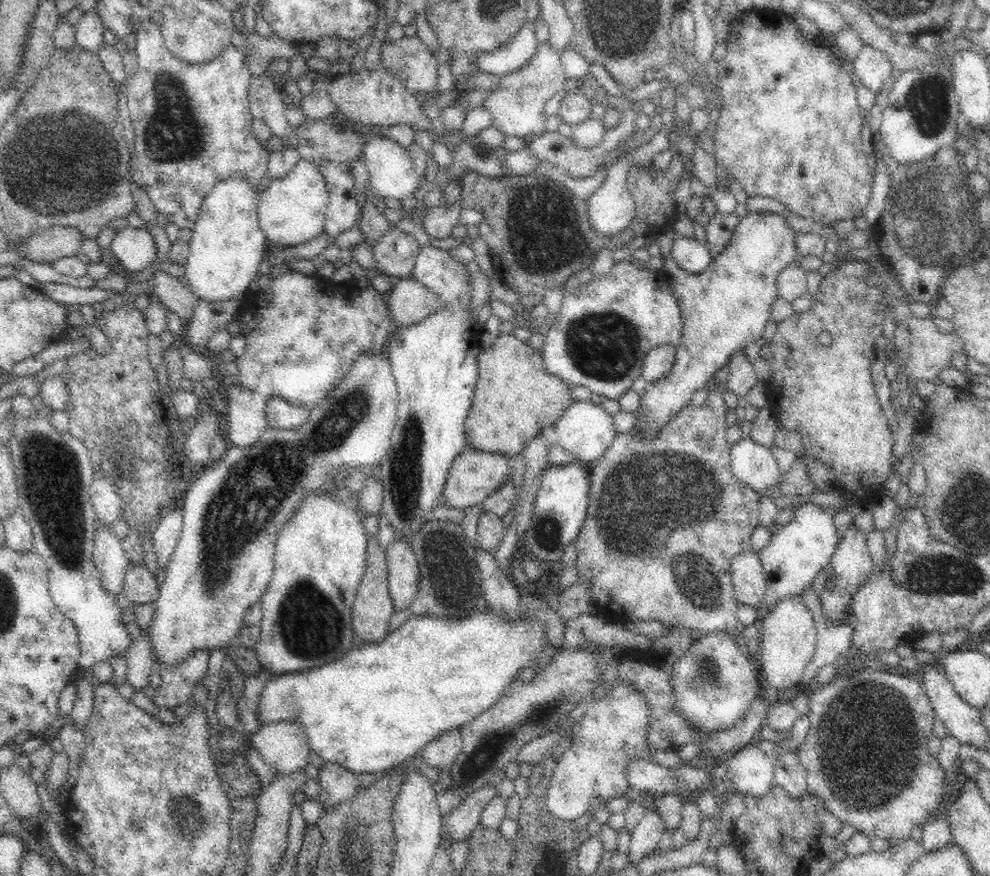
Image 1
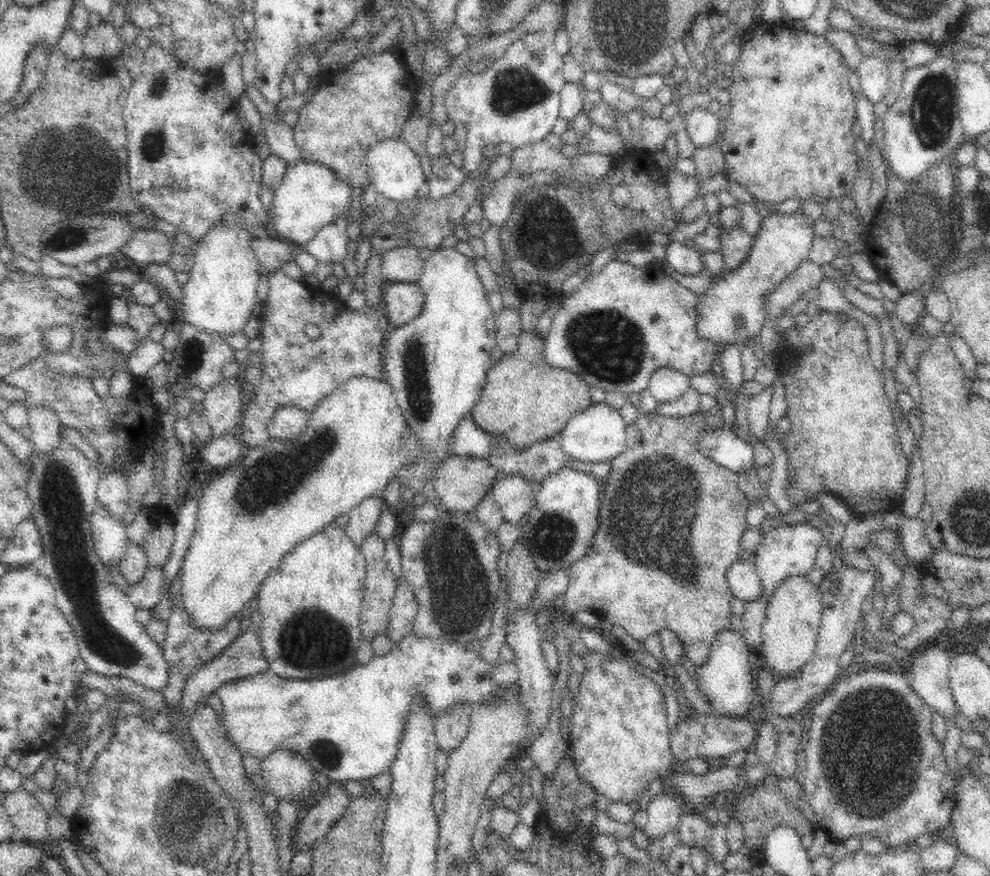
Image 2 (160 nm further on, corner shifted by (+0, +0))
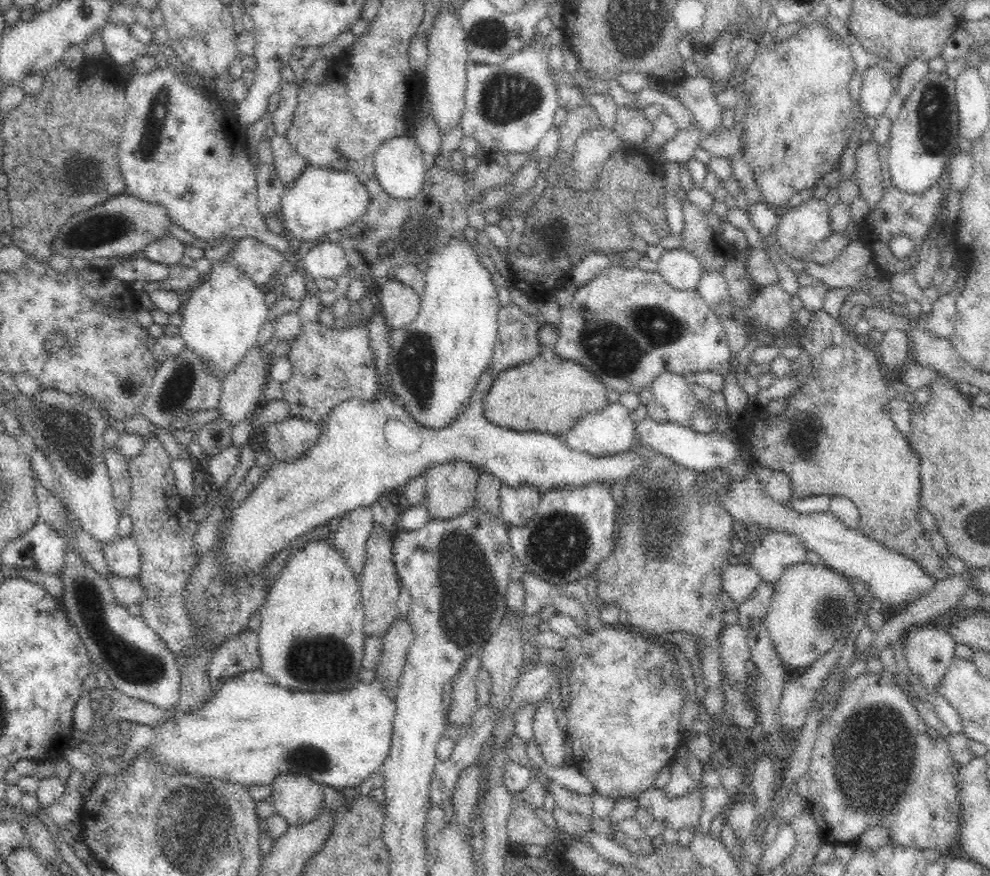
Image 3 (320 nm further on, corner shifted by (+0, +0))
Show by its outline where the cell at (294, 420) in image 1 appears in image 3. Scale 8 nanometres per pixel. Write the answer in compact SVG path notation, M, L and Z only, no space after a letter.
M298 417L271 422L264 428L269 454L285 464L303 457L317 443L320 433L320 426Z

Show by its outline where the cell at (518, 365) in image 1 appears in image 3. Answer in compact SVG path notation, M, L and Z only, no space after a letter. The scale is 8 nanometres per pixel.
M547 323L542 326L540 354L532 362L512 368L494 380L488 388L488 396L484 398L484 417L497 427L516 432L548 433L563 438L584 416L602 412L611 403L606 385L596 375L580 364L556 355L560 326Z

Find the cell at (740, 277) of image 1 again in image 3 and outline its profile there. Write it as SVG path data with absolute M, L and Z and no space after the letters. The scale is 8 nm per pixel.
M810 198L780 215L776 238L786 254L798 258L836 233L830 222L830 206L824 199Z

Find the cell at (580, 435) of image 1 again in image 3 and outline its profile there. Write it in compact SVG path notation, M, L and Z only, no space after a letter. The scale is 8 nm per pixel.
M611 403L602 412L594 412L584 416L568 432L563 440L568 448L574 451L585 452L590 456L610 456L631 450L634 443L635 423L631 412L621 403Z

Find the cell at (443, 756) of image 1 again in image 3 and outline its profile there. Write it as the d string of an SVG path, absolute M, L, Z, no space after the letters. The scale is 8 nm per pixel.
M472 654L462 663L450 683L450 712L447 724L466 724L476 711L476 675L482 668L480 654Z

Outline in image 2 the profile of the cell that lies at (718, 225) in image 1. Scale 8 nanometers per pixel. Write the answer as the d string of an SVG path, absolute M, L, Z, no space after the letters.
M743 227L726 229L722 234L722 251L725 268L734 270L741 267L749 257L753 238L746 234Z

